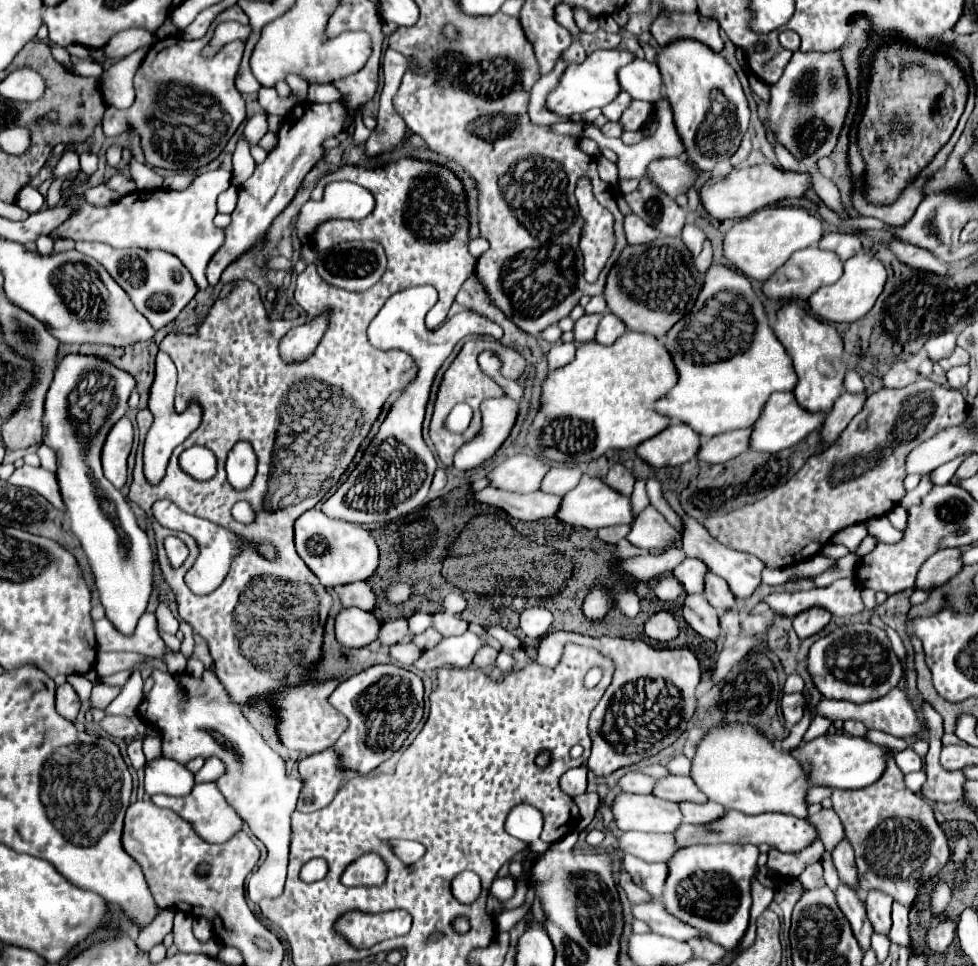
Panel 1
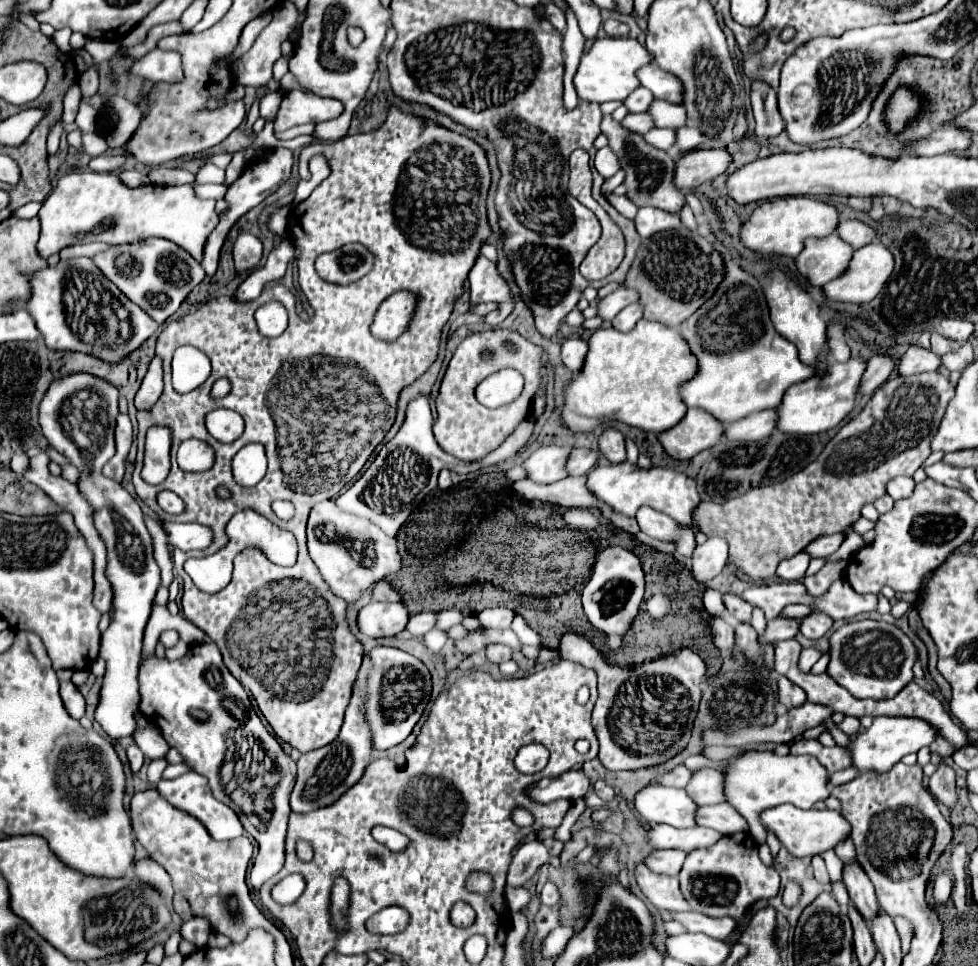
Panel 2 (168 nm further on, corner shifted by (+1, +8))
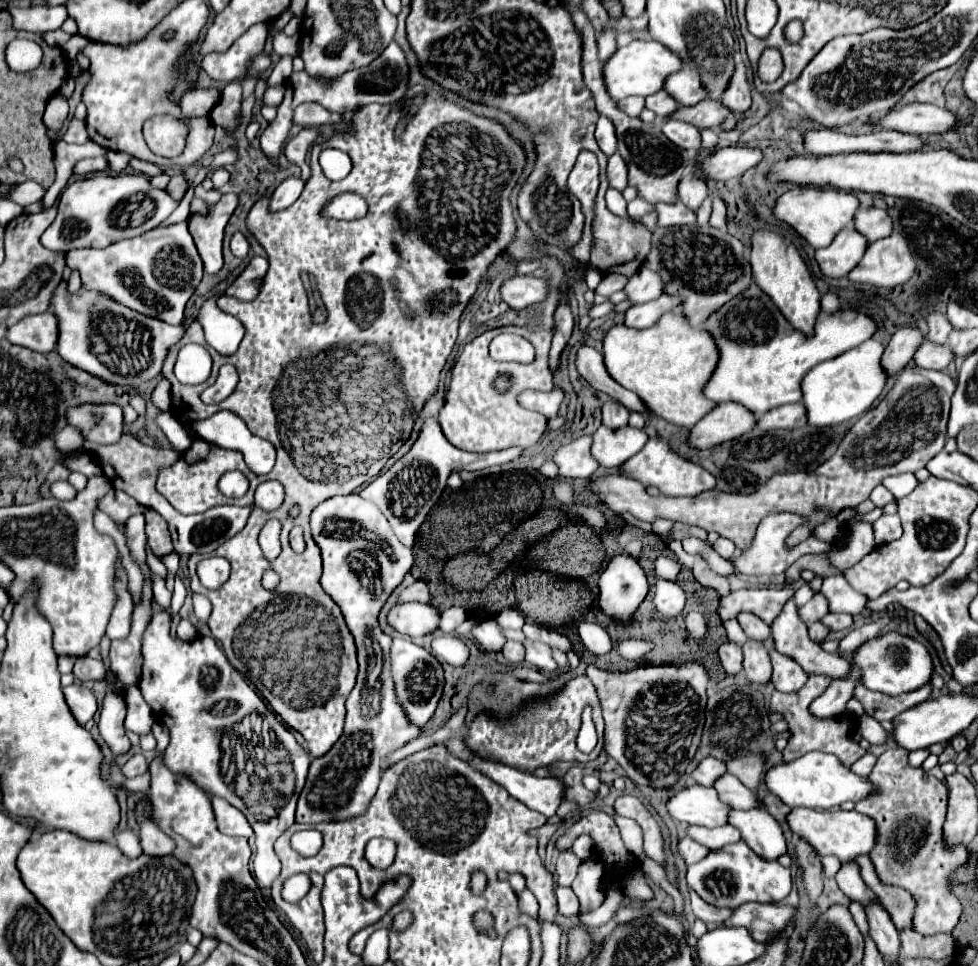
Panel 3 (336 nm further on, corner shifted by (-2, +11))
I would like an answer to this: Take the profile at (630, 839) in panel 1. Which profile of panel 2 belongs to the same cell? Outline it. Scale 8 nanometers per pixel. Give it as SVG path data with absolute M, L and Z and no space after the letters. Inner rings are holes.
M668 824L654 826L648 836L654 848L678 848L686 852L692 852L696 848L708 848L722 838L720 832L704 828L704 826L674 828Z

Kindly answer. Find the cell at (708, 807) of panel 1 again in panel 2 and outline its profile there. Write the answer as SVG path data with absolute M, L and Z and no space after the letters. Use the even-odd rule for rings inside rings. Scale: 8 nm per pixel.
M722 802L718 806L700 806L698 808L698 824L714 828L722 834L748 832L746 818L728 802Z

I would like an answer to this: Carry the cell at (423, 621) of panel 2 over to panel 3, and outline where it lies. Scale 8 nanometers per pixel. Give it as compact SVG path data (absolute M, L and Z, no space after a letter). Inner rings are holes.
M449 607L449 609L439 613L439 631L451 633L465 619L467 619L467 611L463 607Z

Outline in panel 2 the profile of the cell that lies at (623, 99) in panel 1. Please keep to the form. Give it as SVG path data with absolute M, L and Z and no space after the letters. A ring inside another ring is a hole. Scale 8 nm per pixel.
M638 88L634 90L634 94L630 94L630 98L624 100L624 106L628 106L630 112L646 112L652 102L654 102L652 92L646 88Z

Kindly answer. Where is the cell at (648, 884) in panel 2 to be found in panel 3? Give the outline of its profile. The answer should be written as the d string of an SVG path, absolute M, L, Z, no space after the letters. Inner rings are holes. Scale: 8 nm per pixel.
M689 889L689 895L691 895L691 903L693 903L693 911L697 913L697 919L705 921L705 923L717 923L721 925L729 915L731 915L731 909L719 909L719 907L713 907L709 903L705 903L697 893L693 893Z

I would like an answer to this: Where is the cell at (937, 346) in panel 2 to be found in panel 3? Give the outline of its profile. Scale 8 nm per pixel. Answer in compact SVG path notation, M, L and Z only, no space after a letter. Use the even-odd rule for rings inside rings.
M931 313L927 317L927 323L929 323L929 335L927 335L927 339L933 341L933 343L937 343L937 345L945 345L949 333L953 331L949 319L945 315L941 315L941 313Z

